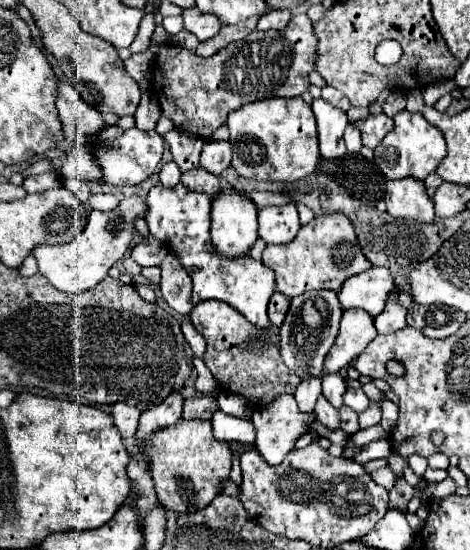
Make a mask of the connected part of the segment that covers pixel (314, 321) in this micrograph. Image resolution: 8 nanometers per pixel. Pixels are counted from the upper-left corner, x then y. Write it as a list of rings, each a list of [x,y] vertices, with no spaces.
[[[318,290],[318,292],[302,292],[292,298],[290,310],[280,326],[280,356],[292,374],[308,372],[310,376],[322,376],[324,360],[330,348],[336,342],[338,326],[342,320],[342,308],[338,304],[336,292]]]

